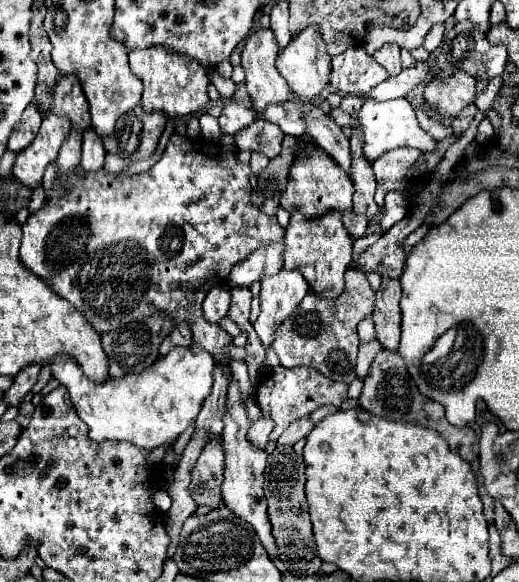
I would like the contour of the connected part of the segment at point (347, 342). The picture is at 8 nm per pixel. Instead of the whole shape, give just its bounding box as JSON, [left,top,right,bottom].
[271,266,375,384]

